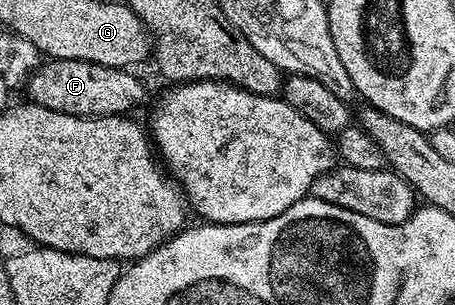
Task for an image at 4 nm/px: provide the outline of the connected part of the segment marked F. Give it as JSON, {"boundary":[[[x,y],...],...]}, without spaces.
{"boundary":[[[54,58],[40,63],[28,75],[27,87],[34,103],[60,116],[70,114],[83,120],[96,120],[104,114],[124,115],[125,110],[137,106],[145,90],[139,79],[125,68],[91,64],[83,60]]]}

